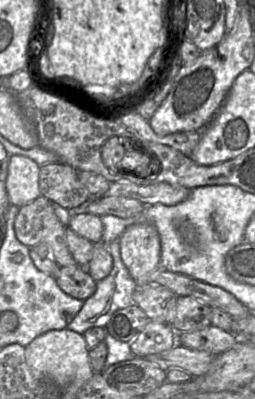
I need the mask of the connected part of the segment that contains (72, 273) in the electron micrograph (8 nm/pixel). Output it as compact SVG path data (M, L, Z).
M80 266L61 267L55 276L59 287L68 295L85 301L97 288L97 281Z

